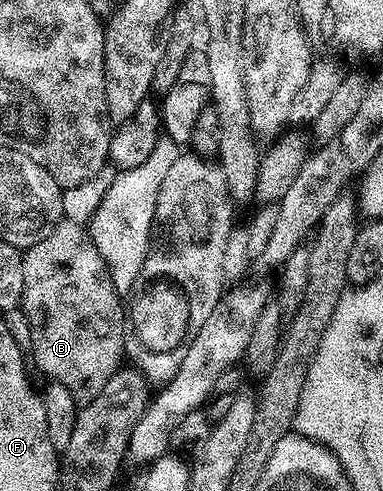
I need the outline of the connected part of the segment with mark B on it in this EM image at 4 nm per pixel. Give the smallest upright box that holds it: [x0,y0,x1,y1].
[21,219,125,402]

